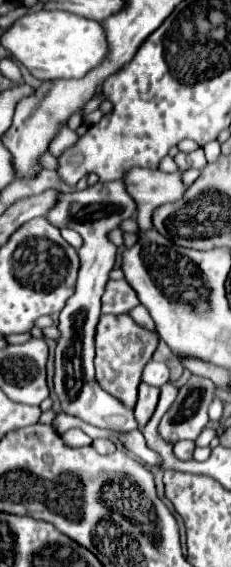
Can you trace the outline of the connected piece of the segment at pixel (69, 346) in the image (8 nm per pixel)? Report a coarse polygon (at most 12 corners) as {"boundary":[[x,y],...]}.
{"boundary":[[125,184],[57,196],[45,216],[85,240],[57,324],[61,412],[139,428],[93,370],[101,296],[117,256],[107,232],[135,216]]}

